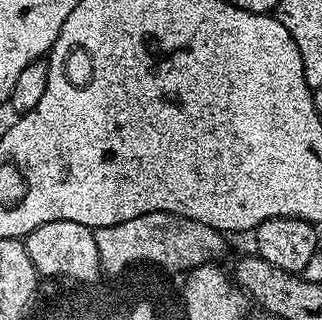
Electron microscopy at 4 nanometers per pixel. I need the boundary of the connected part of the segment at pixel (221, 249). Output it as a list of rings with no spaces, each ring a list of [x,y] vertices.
[[[156,211],[156,216],[148,216],[142,220],[128,219],[126,222],[116,223],[114,227],[100,227],[93,233],[95,245],[99,250],[100,267],[107,275],[120,270],[126,262],[134,258],[154,258],[154,260],[168,258],[178,268],[196,264],[204,256],[206,258],[216,256],[220,259],[227,253],[227,237],[223,233],[206,226],[205,223],[168,211]]]

